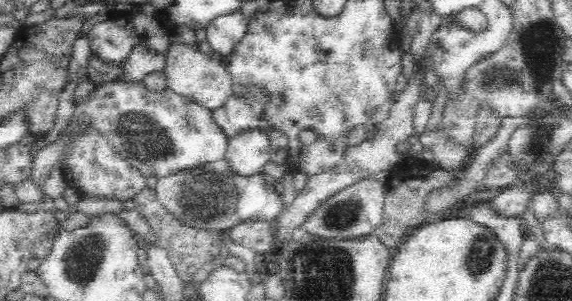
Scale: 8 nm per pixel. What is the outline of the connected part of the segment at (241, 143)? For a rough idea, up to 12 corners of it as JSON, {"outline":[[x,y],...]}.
{"outline":[[255,129],[228,139],[224,159],[234,174],[264,172],[268,137]]}

